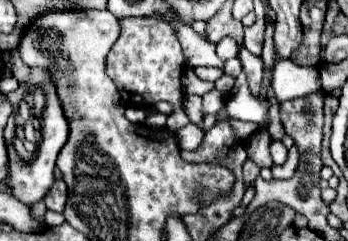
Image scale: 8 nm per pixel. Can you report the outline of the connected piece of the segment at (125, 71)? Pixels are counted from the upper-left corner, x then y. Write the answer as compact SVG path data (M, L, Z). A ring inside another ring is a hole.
M125 17L119 19L121 35L111 47L107 55L107 73L117 85L119 93L141 95L143 103L155 105L159 101L167 101L173 105L173 119L169 129L177 133L189 123L183 111L183 89L181 89L181 73L185 69L185 57L181 51L181 43L177 39L177 31L169 21L157 17Z

